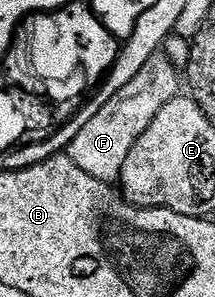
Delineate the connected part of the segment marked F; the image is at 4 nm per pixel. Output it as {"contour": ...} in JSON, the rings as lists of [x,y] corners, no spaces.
{"contour":[[[157,53],[149,57],[144,67],[128,85],[120,89],[110,101],[101,107],[100,113],[80,130],[76,139],[66,147],[67,159],[72,160],[88,177],[96,177],[96,181],[113,184],[121,176],[122,166],[132,153],[132,145],[140,141],[144,129],[156,121],[156,113],[168,105],[168,101],[179,98],[180,71],[165,53]]]}

